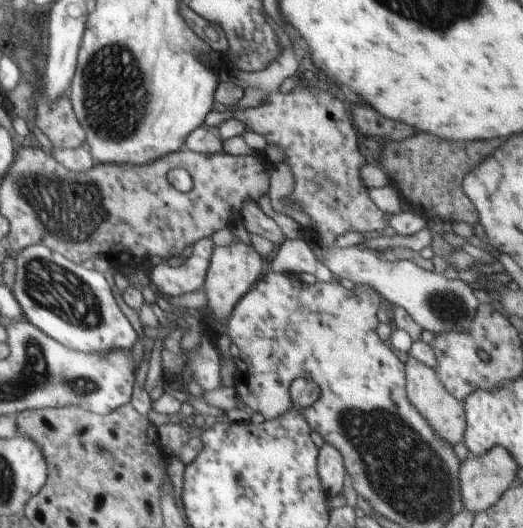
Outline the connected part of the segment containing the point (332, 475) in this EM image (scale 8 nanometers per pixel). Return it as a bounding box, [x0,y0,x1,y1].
[316,443,346,497]

